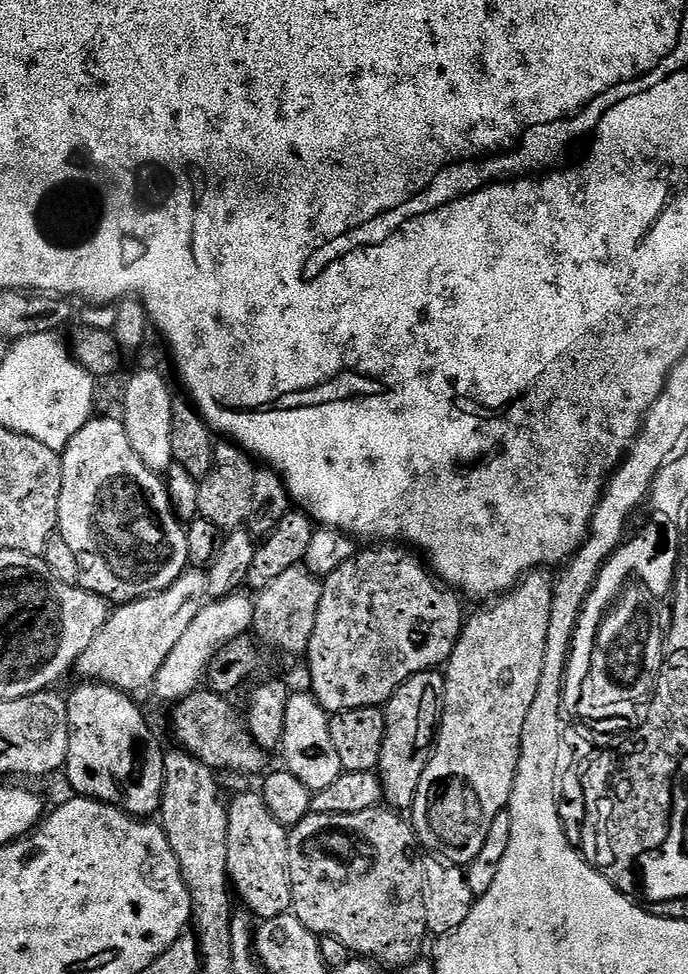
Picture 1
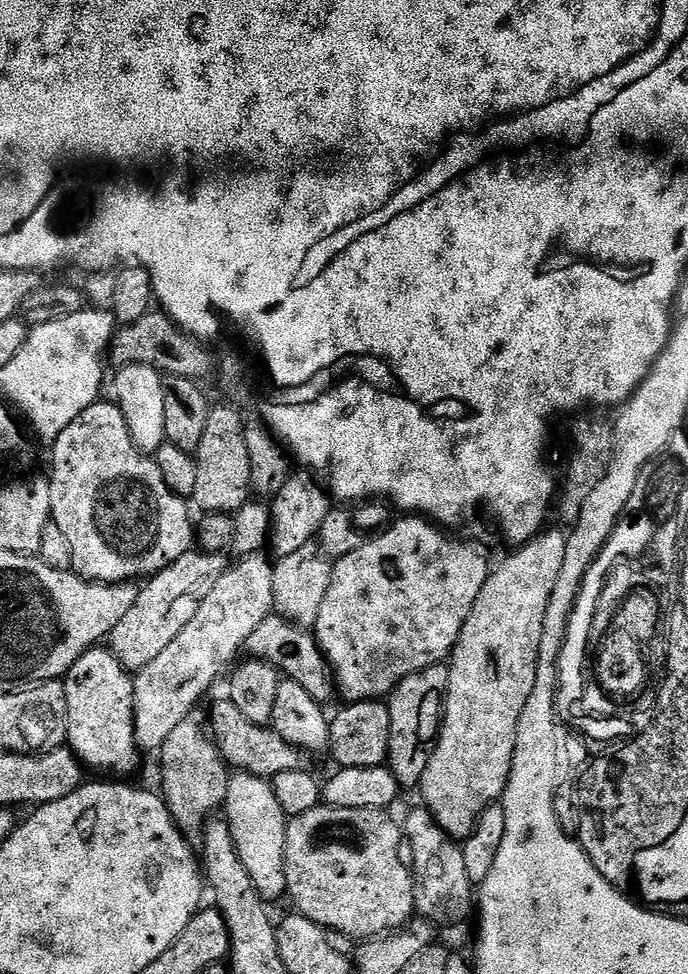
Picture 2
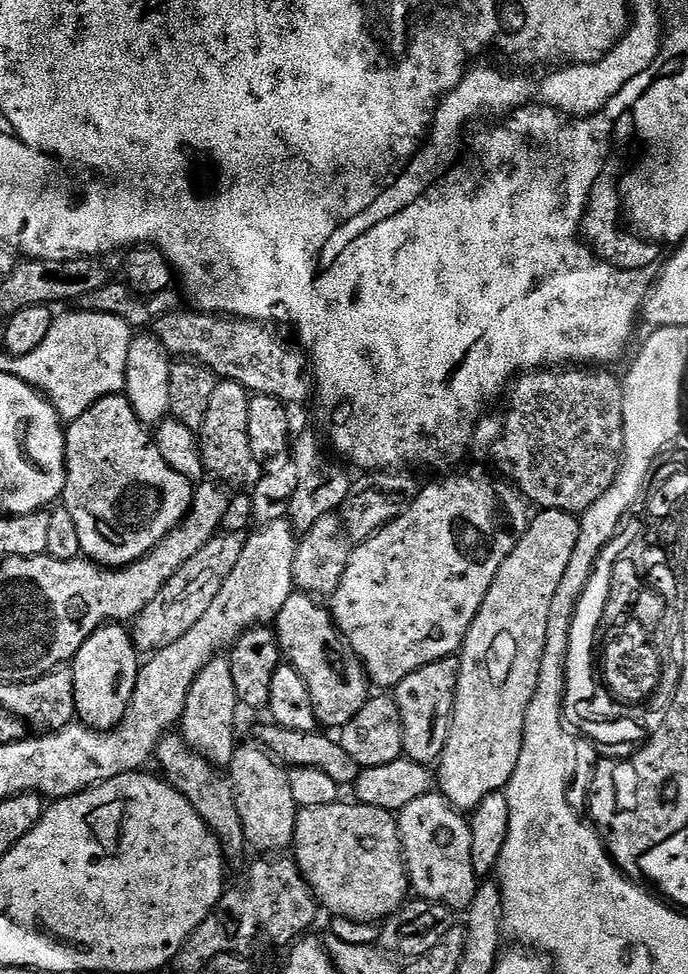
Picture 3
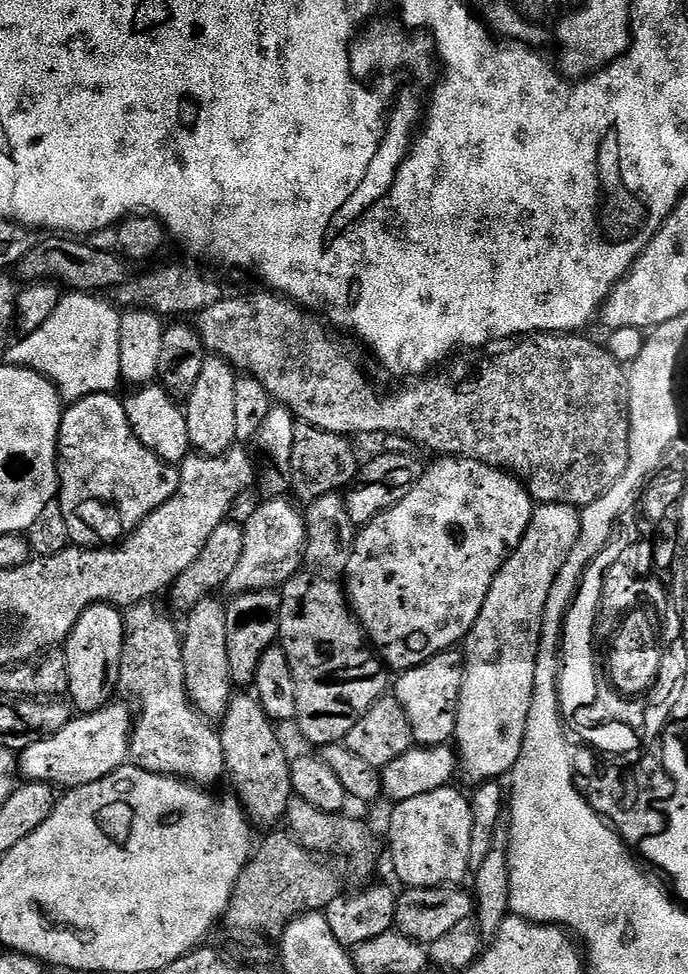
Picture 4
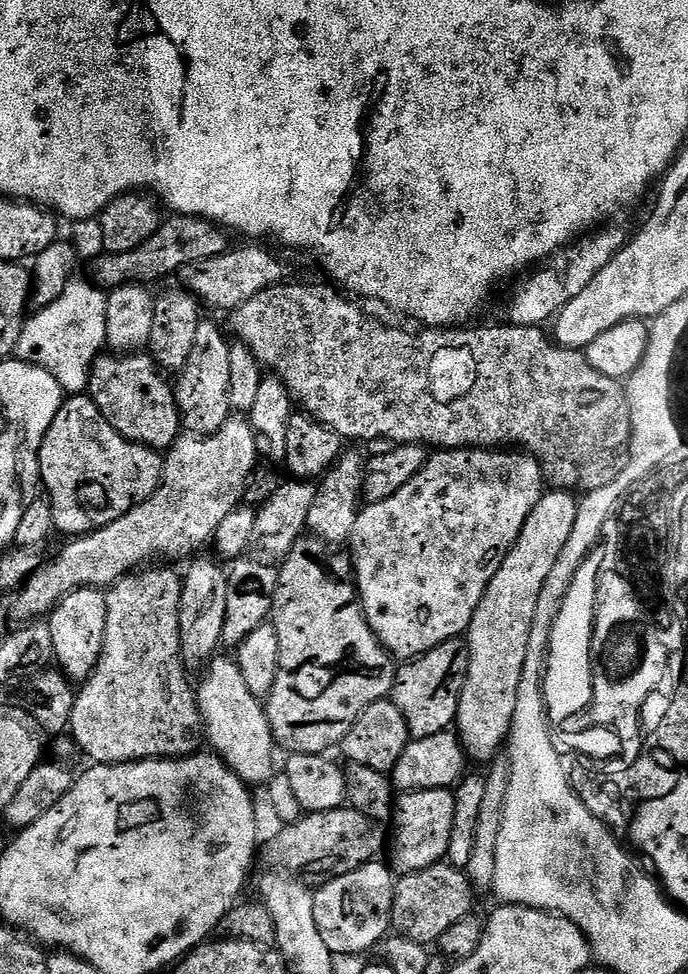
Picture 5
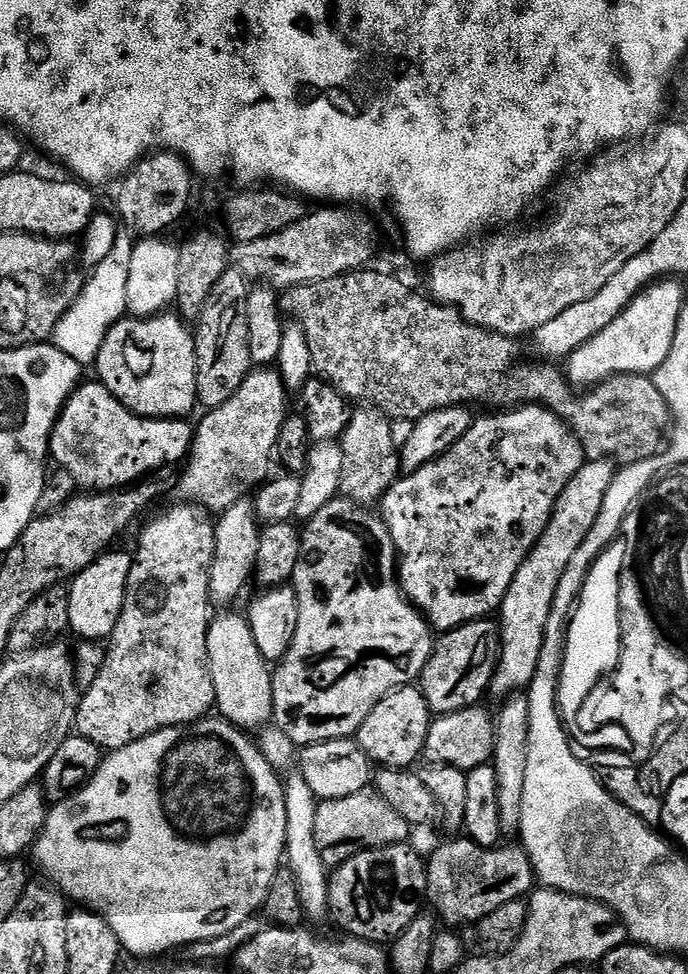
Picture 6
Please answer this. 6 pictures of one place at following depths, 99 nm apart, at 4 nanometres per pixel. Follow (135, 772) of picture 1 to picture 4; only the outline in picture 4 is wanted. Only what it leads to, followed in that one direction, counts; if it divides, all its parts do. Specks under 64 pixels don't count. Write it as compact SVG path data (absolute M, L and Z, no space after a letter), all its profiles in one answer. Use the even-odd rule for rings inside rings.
M91 604L78 618L74 630L63 645L63 659L68 665L68 691L71 703L81 713L104 709L112 703L120 683L120 663L124 655L125 613L114 604Z

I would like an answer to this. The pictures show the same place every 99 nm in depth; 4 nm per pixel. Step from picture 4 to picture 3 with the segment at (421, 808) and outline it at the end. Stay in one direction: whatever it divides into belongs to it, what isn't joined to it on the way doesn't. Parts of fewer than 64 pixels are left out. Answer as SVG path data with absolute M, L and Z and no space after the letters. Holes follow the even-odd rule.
M433 790L426 793L422 798L414 798L414 802L406 802L406 806L396 816L396 829L400 835L400 850L404 857L408 882L411 891L421 900L430 900L434 904L442 904L449 910L461 908L467 909L477 889L477 883L470 882L472 879L471 865L467 859L461 856L459 850L468 848L471 844L471 830L469 821L460 817L457 805L453 804L447 795Z

